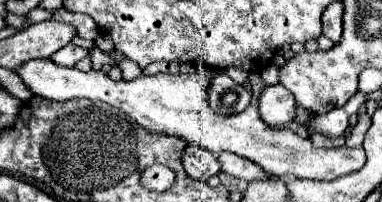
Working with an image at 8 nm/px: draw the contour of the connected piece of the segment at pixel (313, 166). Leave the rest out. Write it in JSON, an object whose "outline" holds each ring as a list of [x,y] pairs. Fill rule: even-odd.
{"outline":[[[30,60],[16,70],[22,76],[24,84],[36,96],[44,96],[48,100],[72,100],[72,98],[88,98],[106,102],[122,112],[126,112],[132,120],[142,124],[150,132],[180,136],[188,144],[198,144],[212,154],[232,152],[242,158],[252,160],[264,172],[270,172],[276,178],[310,178],[310,180],[336,180],[340,176],[358,172],[364,162],[364,148],[316,148],[310,138],[302,138],[288,128],[272,128],[264,124],[258,114],[258,96],[266,86],[260,74],[250,74],[248,80],[252,84],[252,100],[246,110],[238,114],[218,114],[208,104],[208,80],[212,72],[200,66],[192,74],[154,74],[154,76],[138,76],[136,80],[112,80],[104,72],[80,72],[78,68],[58,66],[52,60]]]}

